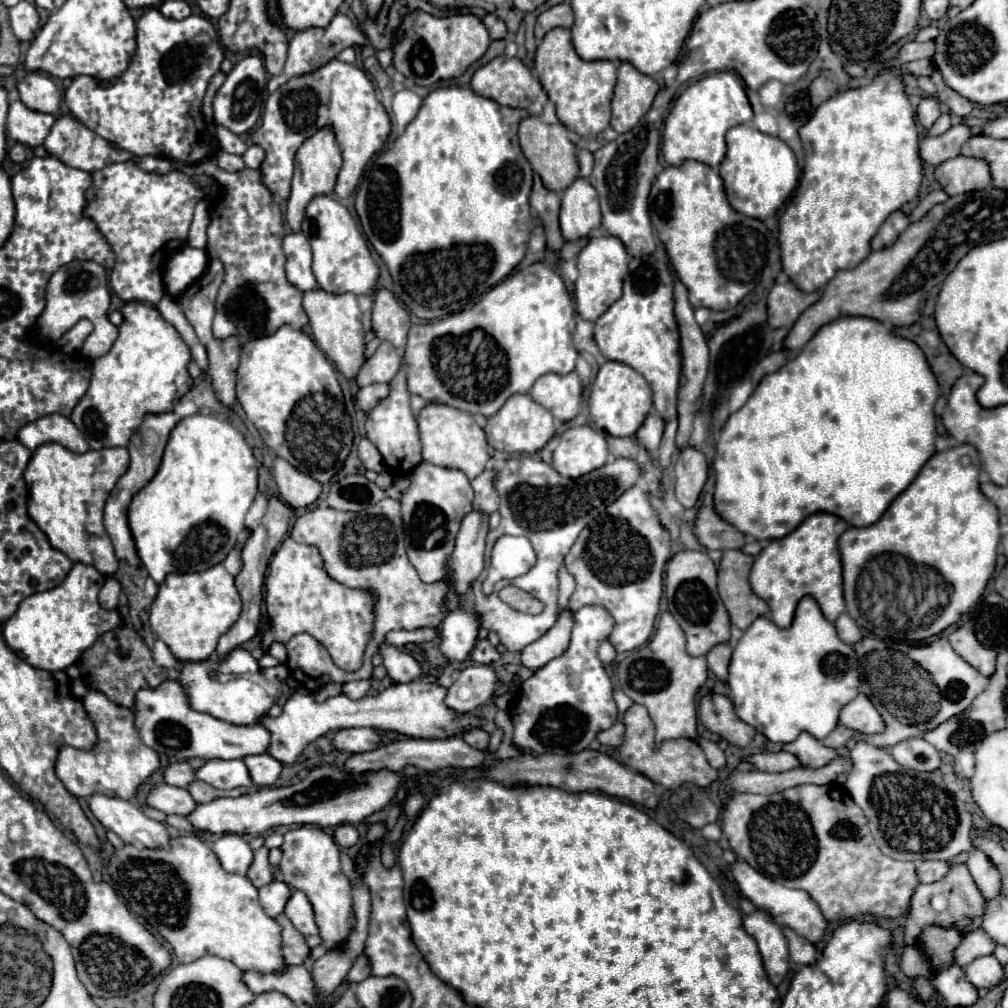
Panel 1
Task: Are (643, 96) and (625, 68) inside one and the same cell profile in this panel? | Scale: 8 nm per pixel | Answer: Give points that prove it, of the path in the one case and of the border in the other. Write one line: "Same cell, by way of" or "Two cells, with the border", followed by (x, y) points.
Same cell, by way of (625, 78)

